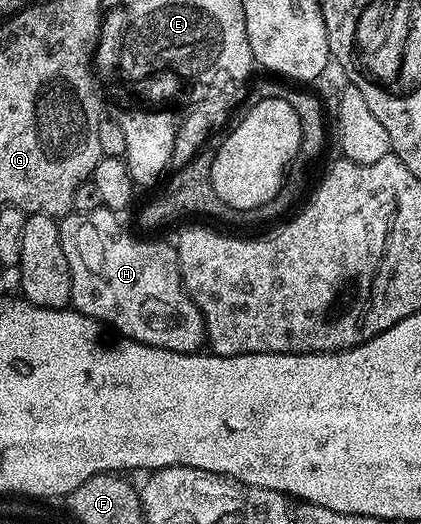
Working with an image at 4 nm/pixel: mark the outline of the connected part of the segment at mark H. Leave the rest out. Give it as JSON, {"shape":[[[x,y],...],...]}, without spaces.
{"shape":[[[98,207],[89,213],[80,211],[68,213],[58,220],[59,232],[61,233],[61,249],[65,249],[65,261],[69,261],[69,273],[71,274],[71,303],[74,310],[80,311],[91,319],[96,319],[98,323],[106,325],[112,332],[118,333],[124,339],[135,339],[139,343],[144,343],[150,347],[164,347],[170,351],[190,351],[192,353],[200,350],[199,346],[204,346],[207,337],[207,326],[203,320],[203,315],[199,311],[199,306],[195,304],[187,295],[183,288],[183,281],[179,278],[179,258],[174,246],[168,243],[150,243],[147,239],[134,239],[125,228],[119,224],[120,216],[114,211],[107,210],[106,207]]]}

